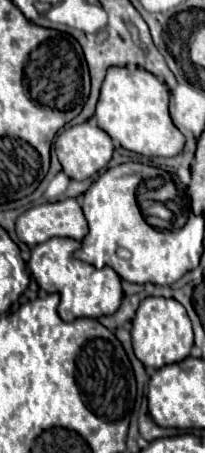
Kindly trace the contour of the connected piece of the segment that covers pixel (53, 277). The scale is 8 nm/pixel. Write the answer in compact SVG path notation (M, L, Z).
M50 238L42 244L38 244L32 250L32 256L28 260L28 270L32 272L38 286L46 292L60 294L58 314L62 320L72 322L78 318L100 318L100 316L112 316L120 302L122 302L122 286L120 276L112 268L94 268L78 258L74 258L74 250L78 250L78 242L72 238Z

